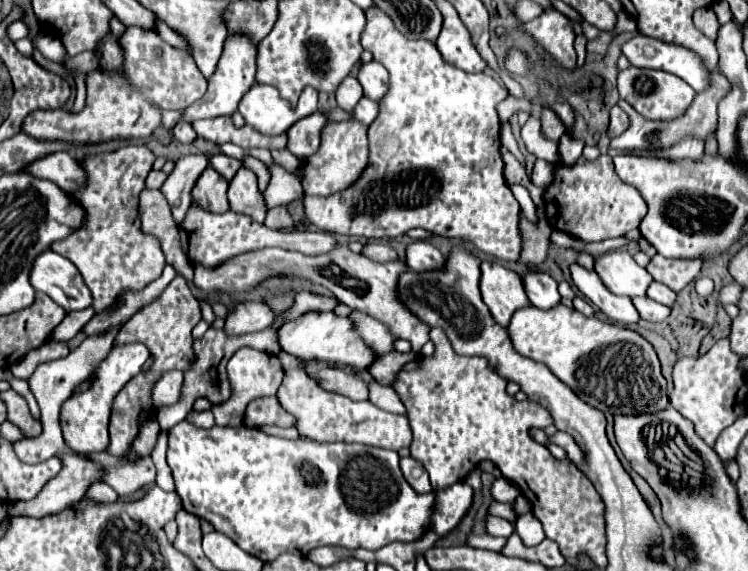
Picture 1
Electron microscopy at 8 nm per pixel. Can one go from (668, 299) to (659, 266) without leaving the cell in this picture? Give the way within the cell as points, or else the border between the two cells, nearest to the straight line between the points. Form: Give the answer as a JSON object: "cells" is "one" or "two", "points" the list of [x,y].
{"cells":"two","points":[[653,280],[663,283],[664,285],[670,287],[670,289],[673,289],[675,292],[677,292]]}

